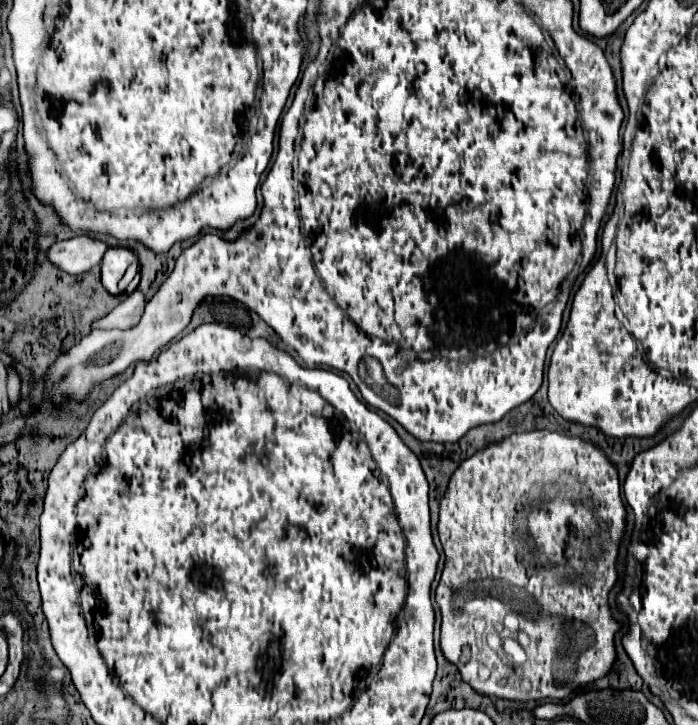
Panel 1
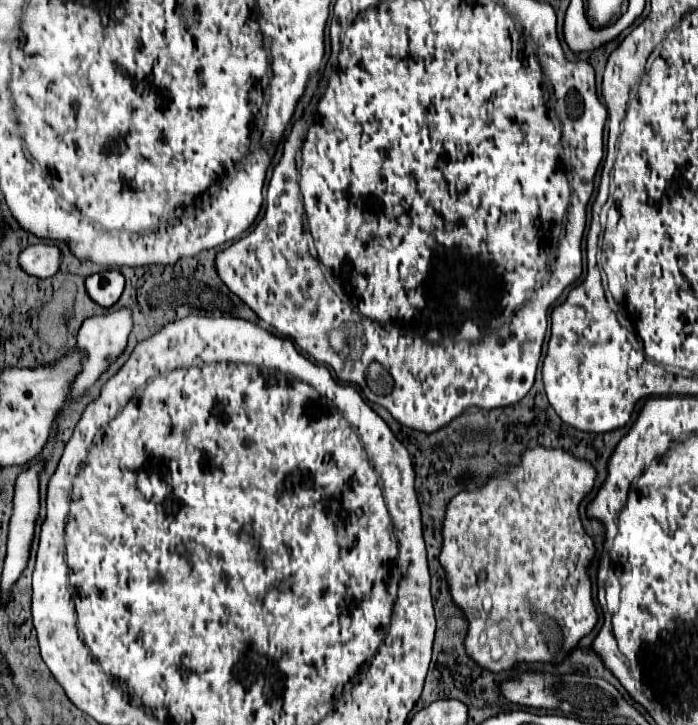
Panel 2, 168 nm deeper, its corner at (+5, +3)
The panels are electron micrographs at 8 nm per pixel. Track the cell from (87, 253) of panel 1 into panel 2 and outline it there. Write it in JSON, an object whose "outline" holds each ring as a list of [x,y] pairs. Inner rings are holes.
{"outline":[[[35,244],[27,246],[19,254],[19,266],[23,272],[35,278],[49,278],[59,270],[61,262],[61,252],[53,244]]]}

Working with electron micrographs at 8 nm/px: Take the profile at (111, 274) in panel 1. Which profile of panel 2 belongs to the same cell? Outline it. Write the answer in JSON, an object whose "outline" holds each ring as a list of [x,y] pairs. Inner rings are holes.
{"outline":[[[119,270],[97,272],[85,280],[85,288],[87,288],[89,298],[95,300],[103,308],[111,308],[119,300],[123,286],[125,286],[125,280]]]}

